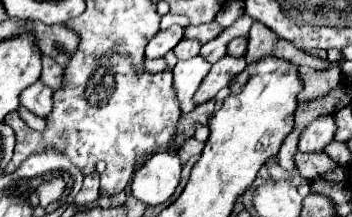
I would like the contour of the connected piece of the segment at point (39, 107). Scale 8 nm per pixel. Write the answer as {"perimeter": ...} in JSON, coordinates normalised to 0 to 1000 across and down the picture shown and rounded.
{"perimeter":[[[102,373],[57,438],[57,475],[97,530],[131,539],[148,512],[148,410],[136,410],[119,373]]]}

